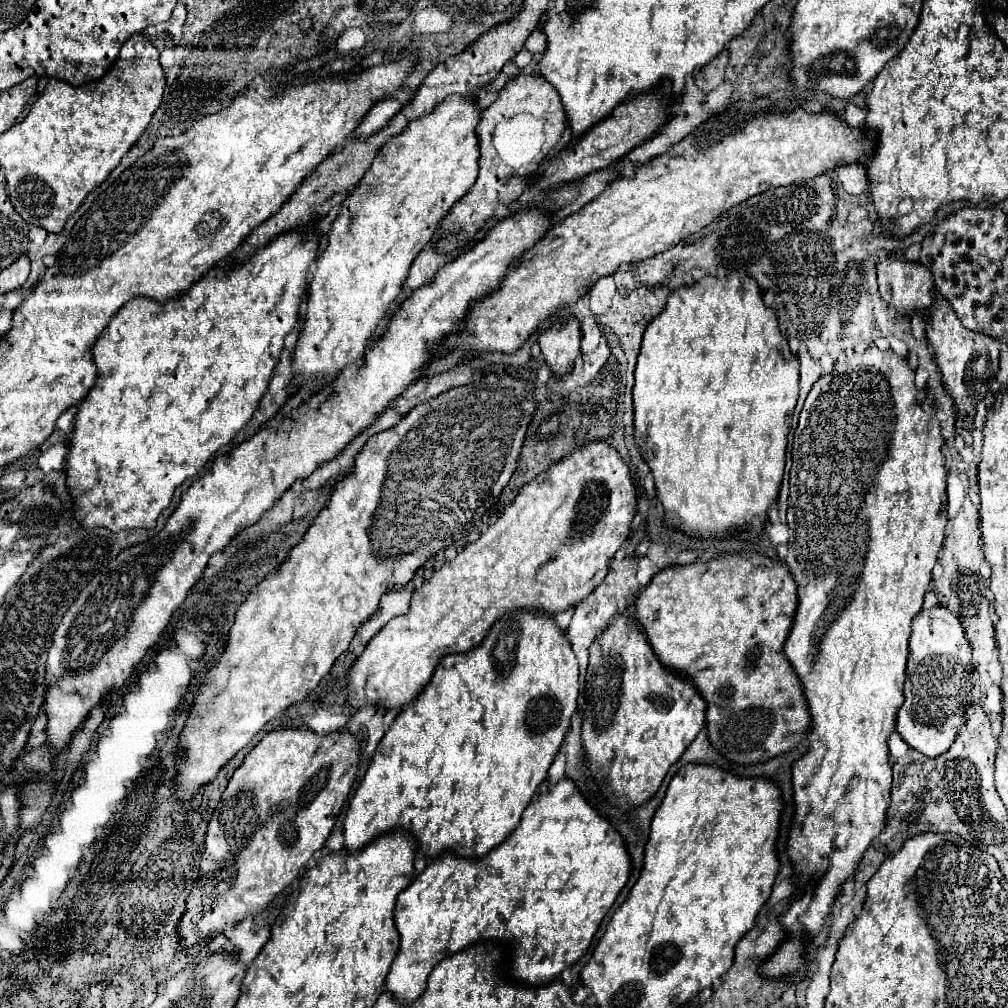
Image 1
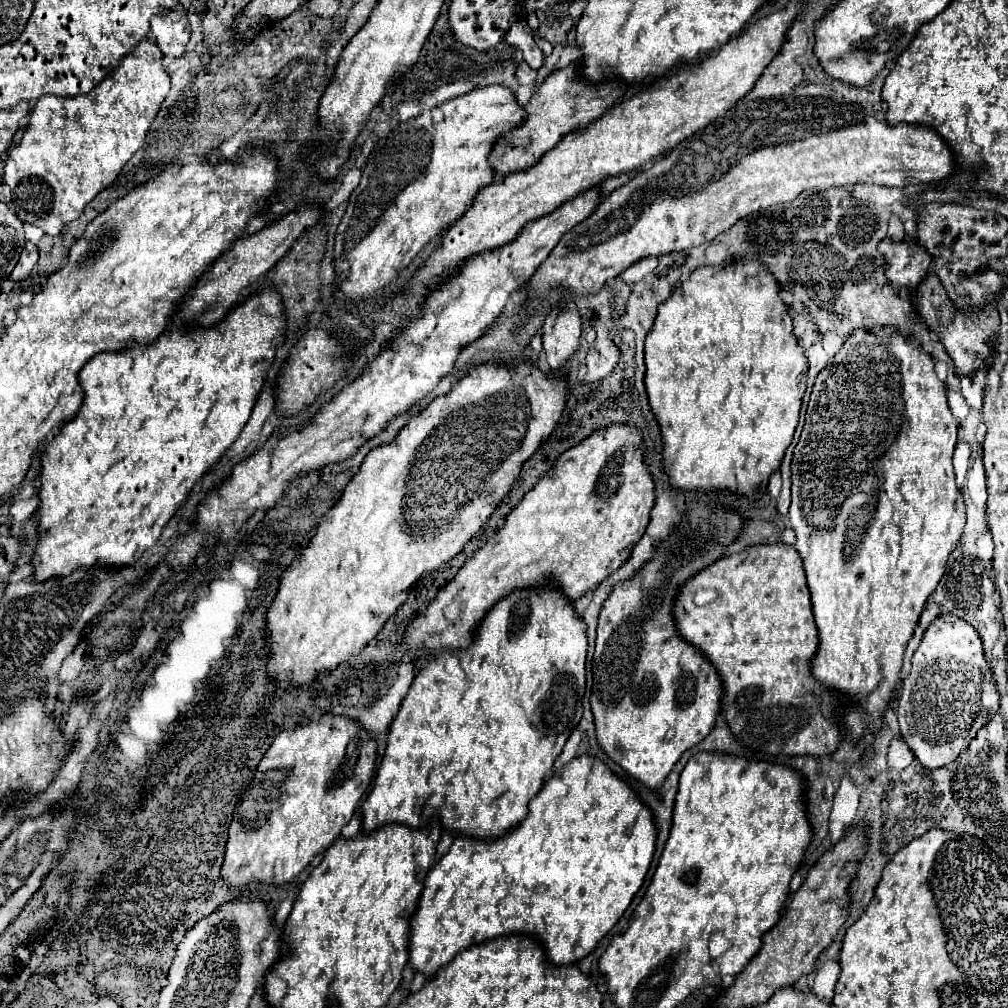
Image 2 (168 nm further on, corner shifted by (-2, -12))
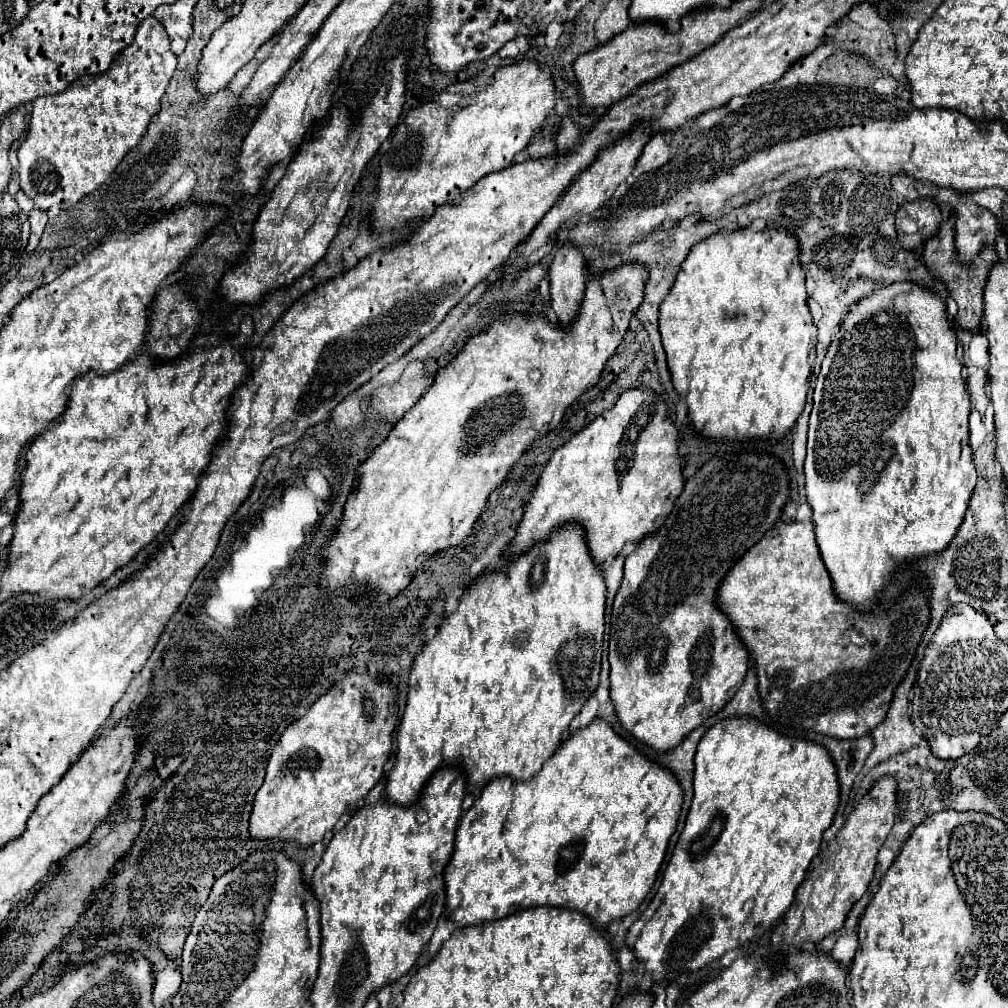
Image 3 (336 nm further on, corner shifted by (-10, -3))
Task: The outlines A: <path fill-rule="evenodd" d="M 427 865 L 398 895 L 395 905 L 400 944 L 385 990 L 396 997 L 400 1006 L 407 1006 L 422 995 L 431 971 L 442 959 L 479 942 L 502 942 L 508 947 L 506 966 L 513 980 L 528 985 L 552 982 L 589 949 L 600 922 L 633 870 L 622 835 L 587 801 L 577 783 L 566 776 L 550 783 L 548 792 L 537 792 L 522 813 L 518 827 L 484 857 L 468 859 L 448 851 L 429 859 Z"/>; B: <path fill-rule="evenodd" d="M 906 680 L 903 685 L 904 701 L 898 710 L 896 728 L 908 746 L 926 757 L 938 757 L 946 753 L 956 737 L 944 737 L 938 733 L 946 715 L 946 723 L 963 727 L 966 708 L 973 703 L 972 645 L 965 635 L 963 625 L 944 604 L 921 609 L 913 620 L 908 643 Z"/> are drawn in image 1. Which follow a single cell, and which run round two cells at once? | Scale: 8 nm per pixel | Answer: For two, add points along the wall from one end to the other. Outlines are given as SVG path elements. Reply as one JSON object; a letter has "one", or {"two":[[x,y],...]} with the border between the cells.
{"A":"one","B":"one"}

